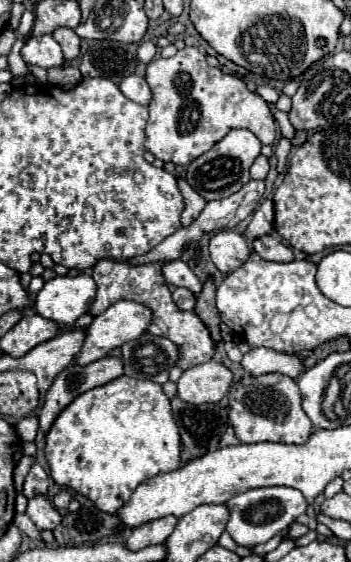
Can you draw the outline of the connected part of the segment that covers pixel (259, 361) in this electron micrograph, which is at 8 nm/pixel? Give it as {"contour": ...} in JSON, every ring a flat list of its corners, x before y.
{"contour":[[251,348,247,354,243,354,241,366,251,376,277,372,289,378,297,378,305,370,303,360,297,354,277,352,273,348]]}

